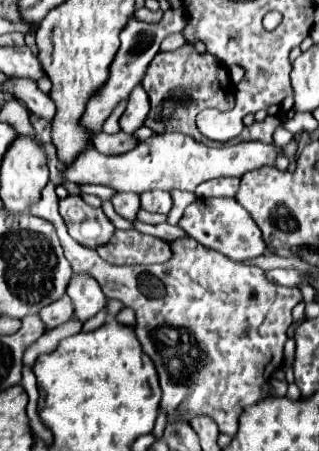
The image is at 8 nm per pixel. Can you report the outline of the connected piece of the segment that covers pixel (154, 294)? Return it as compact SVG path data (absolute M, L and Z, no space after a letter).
M49 181L41 199L29 207L29 213L43 217L55 225L57 237L65 251L67 261L75 273L89 273L101 285L103 293L111 299L119 299L125 307L131 307L137 317L135 333L143 345L143 351L153 359L161 381L161 411L167 415L167 423L185 421L191 423L193 417L211 417L221 433L237 433L237 417L243 407L253 405L261 399L261 387L267 383L271 373L283 363L283 345L287 341L287 329L293 323L291 309L303 299L297 287L281 287L265 279L263 269L253 265L241 265L229 257L193 241L191 237L181 237L171 243L173 255L169 261L159 265L129 265L117 267L103 261L97 251L81 247L69 237L67 227L57 211L55 185Z

